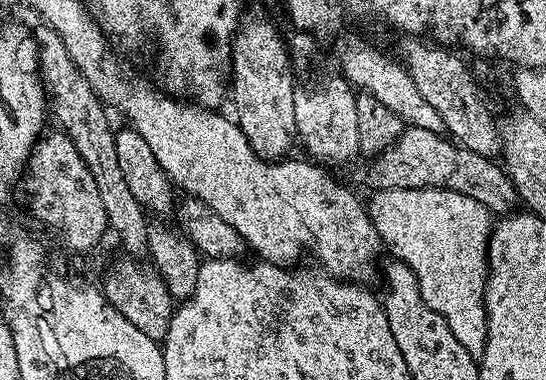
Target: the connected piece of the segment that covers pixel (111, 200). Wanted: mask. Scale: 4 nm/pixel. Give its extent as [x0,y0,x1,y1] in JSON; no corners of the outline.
[39,30,150,258]

